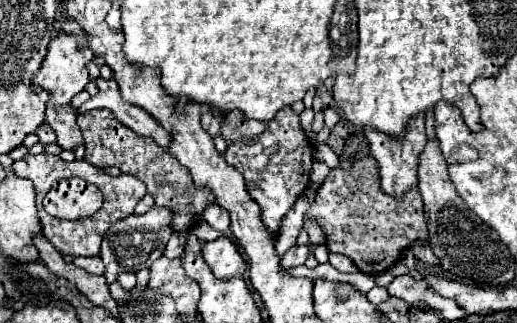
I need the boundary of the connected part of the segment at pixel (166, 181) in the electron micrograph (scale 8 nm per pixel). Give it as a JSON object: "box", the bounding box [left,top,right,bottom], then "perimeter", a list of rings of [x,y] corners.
{"box":[78,108,214,232],"perimeter":[[[106,108],[90,110],[78,116],[78,126],[84,134],[84,146],[86,146],[84,160],[88,160],[92,166],[98,168],[118,166],[122,174],[132,174],[140,178],[146,184],[148,192],[154,196],[158,206],[174,210],[172,228],[176,232],[190,232],[194,224],[200,220],[204,208],[214,202],[210,190],[196,188],[194,180],[190,178],[190,172],[186,172],[186,168],[174,156],[170,156],[164,148],[160,148],[152,138],[142,138],[134,134],[134,130],[122,126],[110,110]]]}

